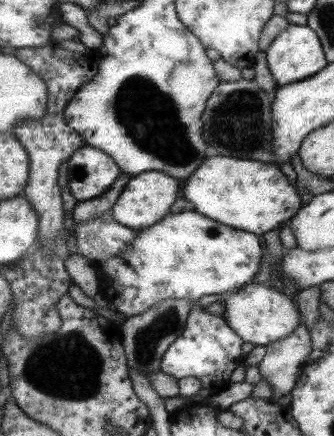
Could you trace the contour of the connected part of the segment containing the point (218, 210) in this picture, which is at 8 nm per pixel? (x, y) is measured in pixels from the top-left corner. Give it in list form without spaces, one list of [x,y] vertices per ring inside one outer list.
[[[216,155],[206,159],[200,169],[186,179],[188,183],[184,183],[184,197],[196,207],[194,211],[208,216],[208,219],[262,237],[267,231],[287,225],[302,208],[298,199],[300,193],[280,171],[282,169],[274,163]]]

